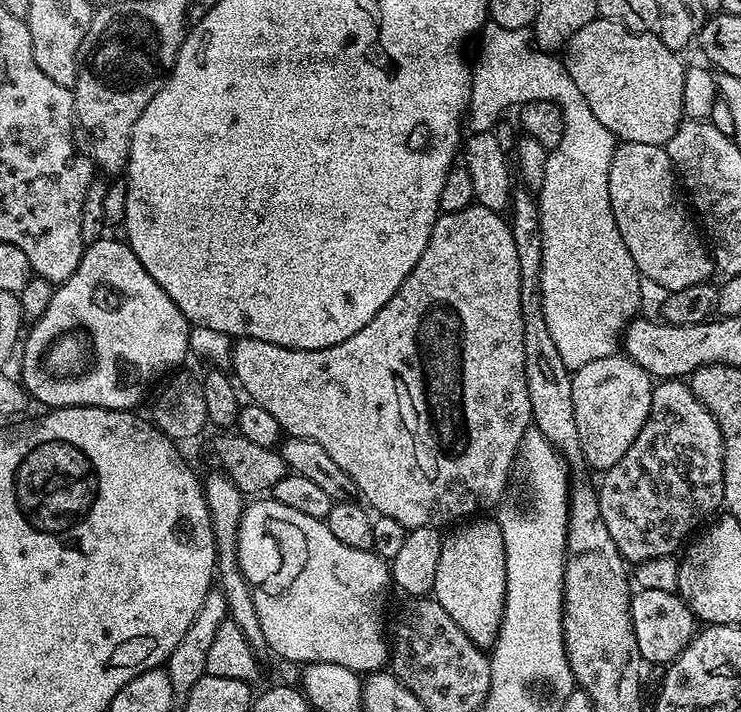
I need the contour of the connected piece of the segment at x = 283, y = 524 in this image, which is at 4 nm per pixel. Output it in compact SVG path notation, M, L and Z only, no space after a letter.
M256 498L256 500L247 505L240 519L240 525L238 526L238 566L242 570L242 574L246 578L246 582L252 588L252 597L254 598L254 607L258 609L258 622L262 622L262 634L266 638L269 649L274 653L277 652L284 660L293 660L297 666L303 666L306 664L313 664L314 662L334 662L338 666L346 666L350 670L361 674L367 674L369 672L381 671L389 663L390 660L390 644L386 639L386 624L384 628L384 599L388 596L388 588L390 589L390 568L385 561L381 560L375 552L371 550L354 550L354 546L346 546L346 542L338 542L338 538L334 538L334 534L330 534L327 523L318 518L309 518L307 514L301 514L299 510L290 510L290 506L282 506L282 502L273 500L271 498Z

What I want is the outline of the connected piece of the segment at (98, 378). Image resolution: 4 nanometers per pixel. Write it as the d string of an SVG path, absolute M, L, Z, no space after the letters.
M101 238L85 247L78 270L56 288L50 306L46 306L37 320L31 321L18 356L18 379L29 397L35 403L37 400L45 404L43 407L48 410L83 407L132 410L143 398L148 384L159 381L180 366L175 364L189 359L189 331L190 325L182 310L178 310L178 306L170 302L170 294L146 274L146 266L138 262L132 247L122 241Z

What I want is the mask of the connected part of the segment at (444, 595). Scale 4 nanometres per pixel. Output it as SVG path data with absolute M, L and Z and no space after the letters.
M488 518L461 523L444 536L431 593L462 632L475 645L487 649L495 643L504 616L506 564L499 521L484 519Z

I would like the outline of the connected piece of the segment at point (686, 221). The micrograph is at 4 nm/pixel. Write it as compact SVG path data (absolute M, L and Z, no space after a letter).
M642 142L621 143L617 147L610 166L610 206L614 210L614 222L618 222L618 234L622 234L622 242L626 242L626 250L630 250L630 258L634 258L634 266L638 266L645 281L653 280L658 287L664 288L665 293L669 293L686 286L703 284L711 277L708 275L714 272L714 261L709 245L689 205L682 199L678 177L668 157L667 147Z

